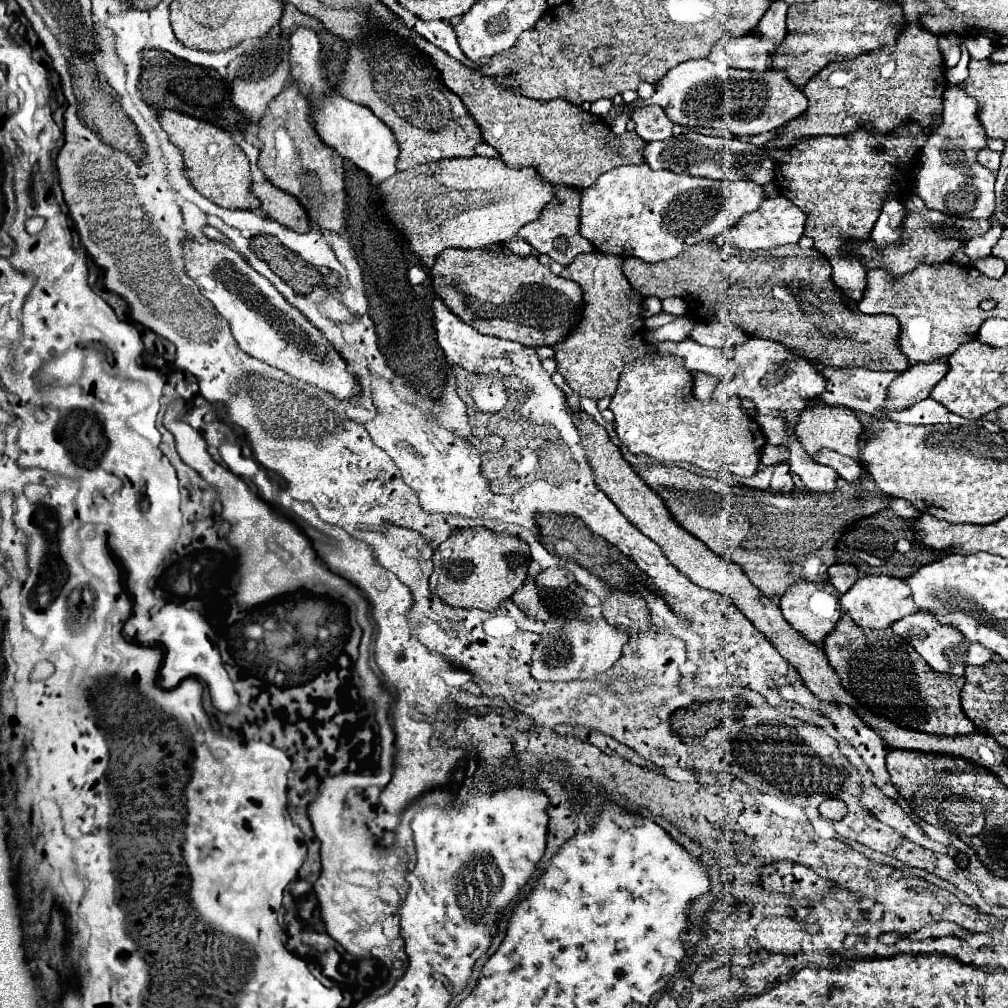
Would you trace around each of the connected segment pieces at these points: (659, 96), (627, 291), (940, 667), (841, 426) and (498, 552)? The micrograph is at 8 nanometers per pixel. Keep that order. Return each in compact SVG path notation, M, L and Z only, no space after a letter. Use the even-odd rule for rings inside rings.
M687 60L681 62L679 66L671 68L659 82L657 82L657 90L655 94L647 100L647 104L655 104L661 106L665 110L665 114L669 116L669 120L673 124L681 124L681 126L691 126L691 128L713 128L713 130L725 130L733 136L753 136L753 134L763 134L763 132L771 132L781 128L783 124L787 124L789 120L797 118L799 114L805 112L807 108L807 98L805 94L793 86L787 80L787 74L783 70L737 70L737 68L725 68L725 70L717 70L717 66L709 60Z
M601 252L579 254L569 266L563 268L561 278L573 280L581 286L585 308L575 332L569 332L567 338L553 346L557 372L563 374L565 382L579 396L587 396L591 400L613 396L623 368L653 352L653 346L643 340L645 298L639 296L625 280L623 260L619 260L619 256L607 256Z
M923 612L911 614L911 616L895 622L891 628L897 636L907 640L935 672L941 672L941 674L963 676L963 666L969 666L969 664L981 666L993 658L993 654L987 652L987 648L983 648L979 644L971 644L969 640L963 640L963 636L959 636L959 632L955 632L947 626L941 626L931 614L923 614Z
M817 402L815 408L807 408L807 412L803 412L795 432L797 432L797 438L799 438L801 446L805 448L805 452L809 456L815 456L819 450L827 448L827 450L835 450L843 456L849 456L853 460L859 460L859 450L861 450L859 440L861 440L863 424L859 424L855 412L849 410L849 408Z
M465 528L455 530L437 546L433 562L435 568L429 578L429 590L433 594L453 608L479 608L491 612L523 586L531 556L529 546L517 536L495 534L487 528Z

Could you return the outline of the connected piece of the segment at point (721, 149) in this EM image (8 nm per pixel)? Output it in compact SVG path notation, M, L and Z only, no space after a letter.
M687 132L661 142L645 142L643 156L653 170L669 170L675 174L689 174L689 176L701 176L711 180L729 180L729 182L749 180L763 186L769 184L775 176L773 160L767 156L767 152L763 148L755 148L753 144L737 138L703 136L697 132Z

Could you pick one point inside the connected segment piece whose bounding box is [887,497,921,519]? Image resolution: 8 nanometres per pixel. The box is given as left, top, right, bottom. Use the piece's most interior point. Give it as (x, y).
(903, 507)

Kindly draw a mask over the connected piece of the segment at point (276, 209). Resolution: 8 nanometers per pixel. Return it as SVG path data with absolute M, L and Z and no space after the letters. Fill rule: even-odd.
M267 180L261 184L251 184L251 194L259 198L259 210L269 218L279 222L281 226L305 234L309 230L307 214L299 208L299 202L293 196L287 196L283 190L273 188Z

